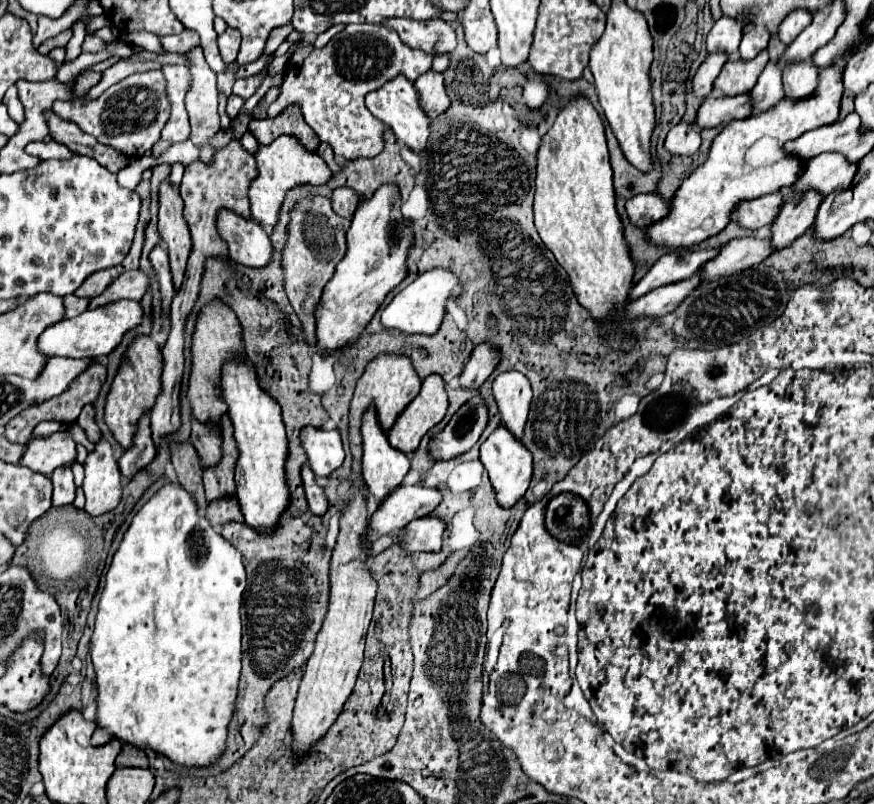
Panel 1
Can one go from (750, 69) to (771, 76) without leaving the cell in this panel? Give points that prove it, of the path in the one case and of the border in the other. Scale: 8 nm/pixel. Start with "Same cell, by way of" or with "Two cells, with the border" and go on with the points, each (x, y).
Two cells, with the border (750, 93), (770, 59)

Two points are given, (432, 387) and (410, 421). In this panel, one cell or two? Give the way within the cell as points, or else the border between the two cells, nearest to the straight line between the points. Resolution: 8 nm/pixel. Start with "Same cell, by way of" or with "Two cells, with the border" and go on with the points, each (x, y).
Same cell, by way of (430, 408)

